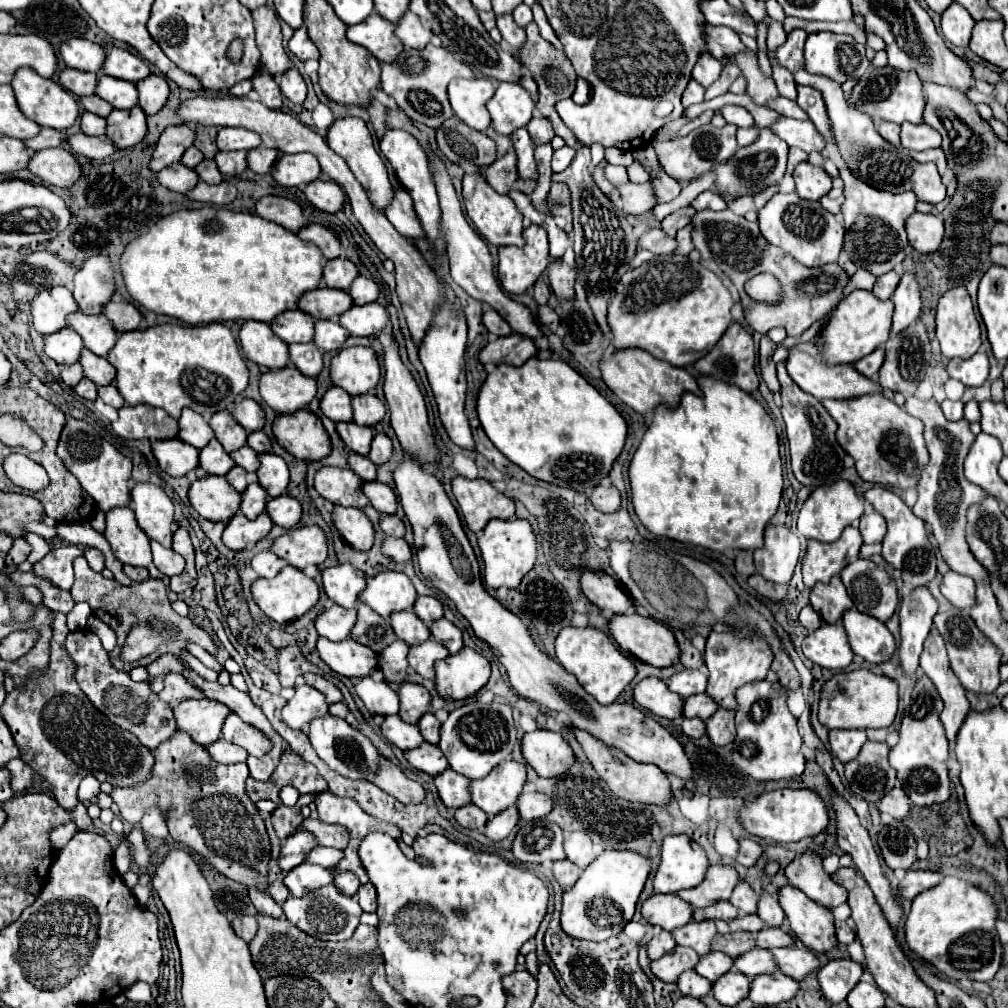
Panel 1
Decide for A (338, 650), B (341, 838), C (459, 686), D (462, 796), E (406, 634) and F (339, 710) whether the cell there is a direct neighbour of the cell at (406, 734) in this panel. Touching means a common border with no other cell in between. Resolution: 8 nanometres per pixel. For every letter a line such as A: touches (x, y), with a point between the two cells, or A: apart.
A: apart
B: apart
C: apart
D: apart
E: apart
F: apart

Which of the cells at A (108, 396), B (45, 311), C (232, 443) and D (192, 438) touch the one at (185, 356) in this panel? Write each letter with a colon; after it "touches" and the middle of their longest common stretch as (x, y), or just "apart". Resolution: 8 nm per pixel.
A: touches (119, 392)
B: apart
C: touches (218, 412)
D: touches (193, 411)

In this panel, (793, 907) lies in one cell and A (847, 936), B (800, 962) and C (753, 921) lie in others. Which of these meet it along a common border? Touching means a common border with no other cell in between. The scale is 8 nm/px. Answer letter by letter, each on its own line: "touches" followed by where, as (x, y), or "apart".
A: touches (834, 932)
B: touches (808, 947)
C: apart

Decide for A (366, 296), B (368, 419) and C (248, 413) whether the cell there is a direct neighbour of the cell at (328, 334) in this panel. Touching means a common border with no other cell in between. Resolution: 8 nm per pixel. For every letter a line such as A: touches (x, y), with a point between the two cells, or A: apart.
A: apart
B: apart
C: apart

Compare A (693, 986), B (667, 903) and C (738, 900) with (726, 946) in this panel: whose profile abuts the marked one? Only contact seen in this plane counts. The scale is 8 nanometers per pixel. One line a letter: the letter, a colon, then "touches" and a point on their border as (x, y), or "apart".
A: apart
B: apart
C: apart

